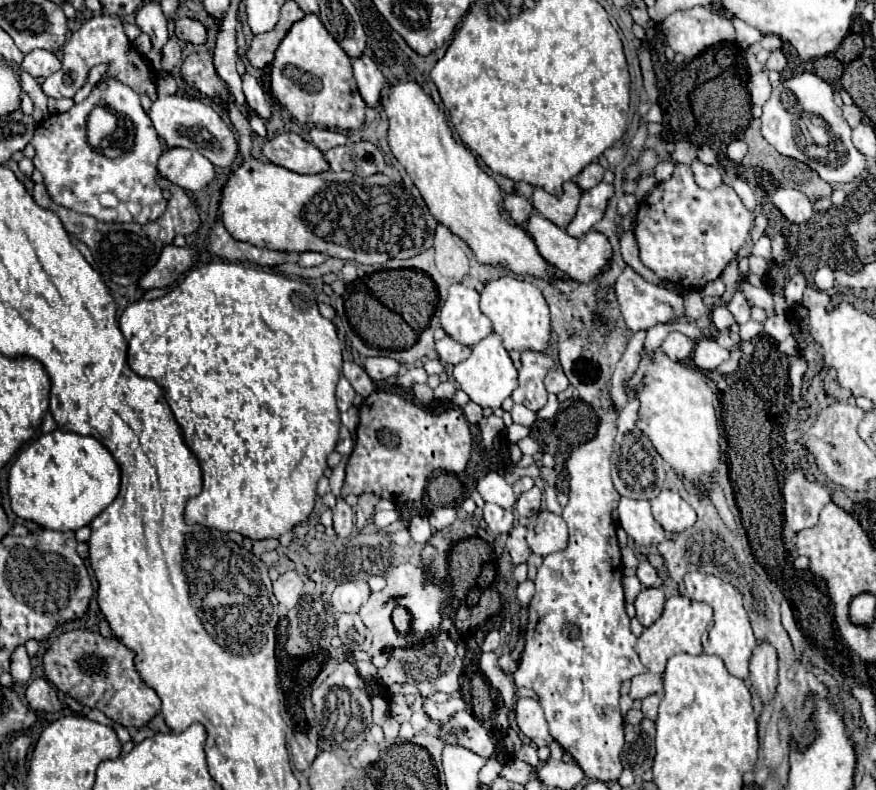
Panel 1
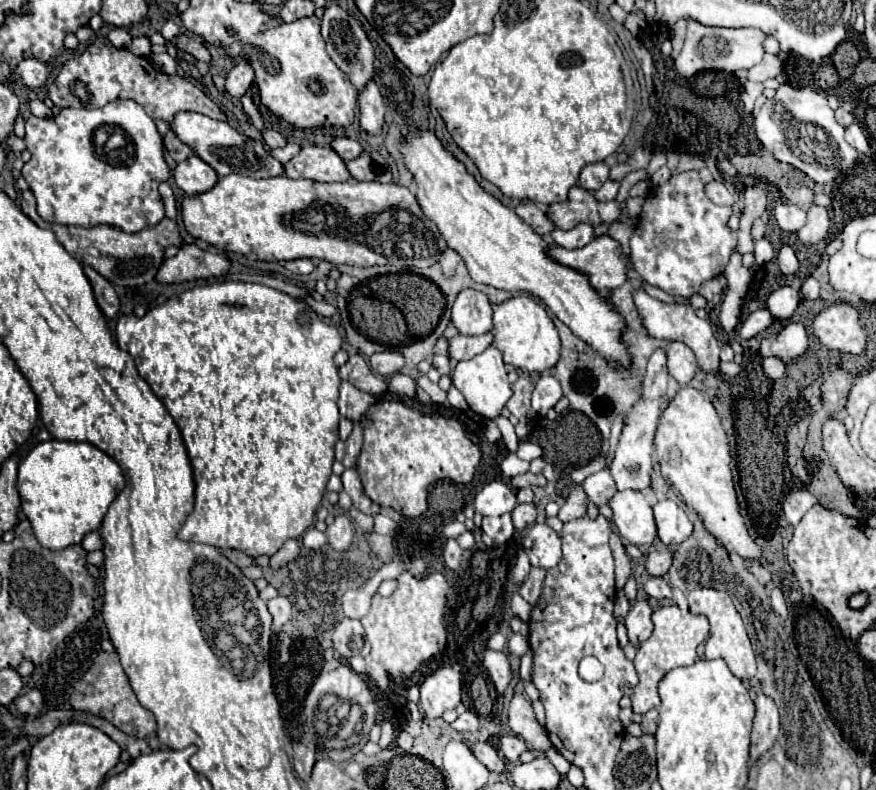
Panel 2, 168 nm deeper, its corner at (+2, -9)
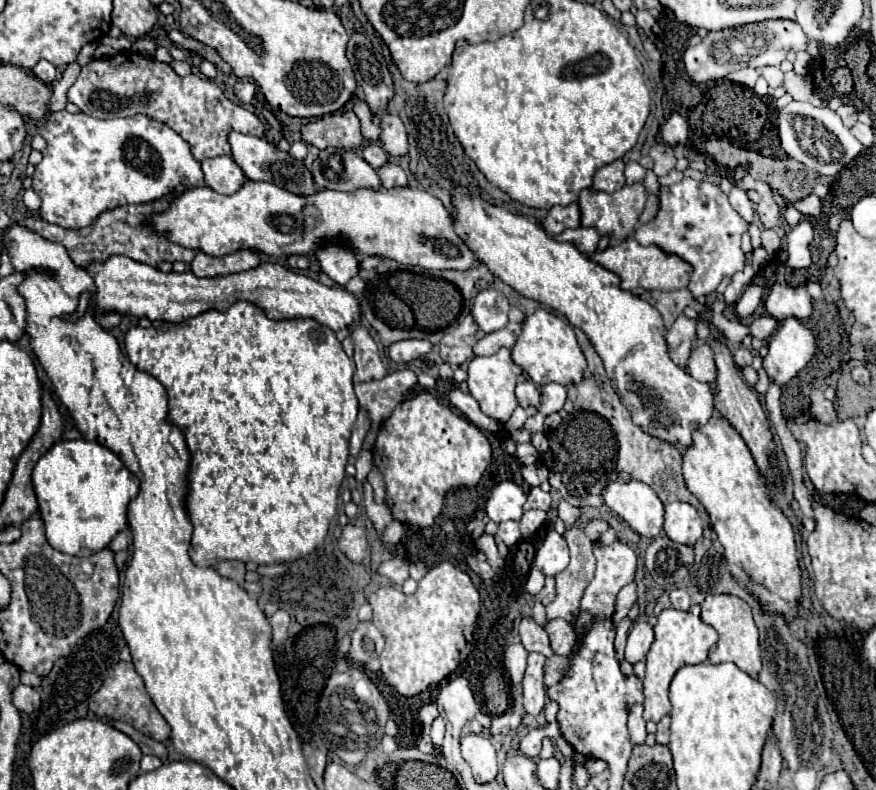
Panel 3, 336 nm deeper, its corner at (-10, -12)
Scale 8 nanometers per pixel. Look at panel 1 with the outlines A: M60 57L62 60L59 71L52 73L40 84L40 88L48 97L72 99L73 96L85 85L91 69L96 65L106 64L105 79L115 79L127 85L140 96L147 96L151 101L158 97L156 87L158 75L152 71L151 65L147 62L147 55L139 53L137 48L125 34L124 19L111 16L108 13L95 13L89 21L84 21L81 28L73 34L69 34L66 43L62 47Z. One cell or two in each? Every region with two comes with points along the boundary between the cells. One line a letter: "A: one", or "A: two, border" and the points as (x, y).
A: one

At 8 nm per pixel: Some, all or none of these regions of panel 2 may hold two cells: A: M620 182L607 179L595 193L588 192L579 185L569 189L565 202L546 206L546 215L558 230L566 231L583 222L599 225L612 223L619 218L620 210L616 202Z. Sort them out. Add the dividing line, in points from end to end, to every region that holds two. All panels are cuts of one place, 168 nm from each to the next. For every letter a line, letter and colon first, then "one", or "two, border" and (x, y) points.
A: two, border (593, 193), (592, 195), (599, 202), (615, 200)

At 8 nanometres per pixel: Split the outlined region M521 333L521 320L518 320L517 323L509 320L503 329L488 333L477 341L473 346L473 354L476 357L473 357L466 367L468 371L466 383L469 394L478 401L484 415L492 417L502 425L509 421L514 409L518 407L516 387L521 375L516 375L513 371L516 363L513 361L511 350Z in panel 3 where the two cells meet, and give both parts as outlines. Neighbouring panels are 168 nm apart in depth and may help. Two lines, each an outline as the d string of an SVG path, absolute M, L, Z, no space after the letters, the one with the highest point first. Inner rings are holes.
M509 320L503 329L488 333L482 339L479 339L473 346L473 354L475 356L493 355L493 353L497 353L497 351L503 347L512 350L521 333L521 320L518 320L517 323L513 323L513 320Z
M503 347L493 355L473 357L466 367L469 394L478 401L484 415L492 417L502 425L509 421L514 409L518 407L516 387L521 375L514 373L514 364L516 363L513 361L511 350Z

